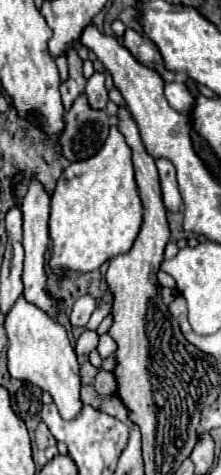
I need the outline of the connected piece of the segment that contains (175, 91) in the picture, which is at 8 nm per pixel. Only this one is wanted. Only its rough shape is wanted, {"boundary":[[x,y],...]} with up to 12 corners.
{"boundary":[[166,83],[166,99],[172,109],[190,115],[194,97],[184,83]]}

